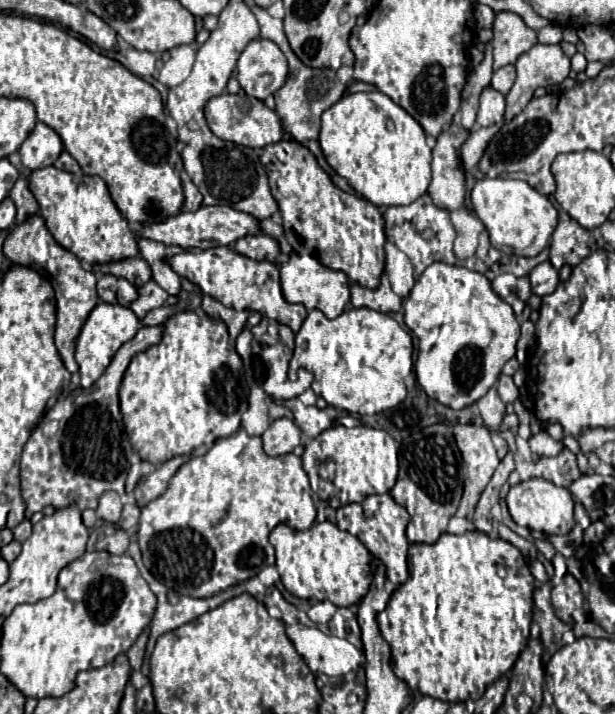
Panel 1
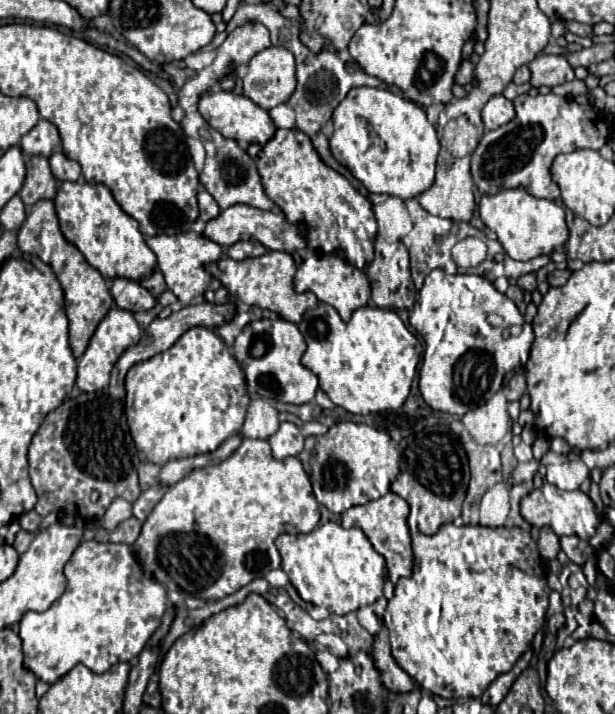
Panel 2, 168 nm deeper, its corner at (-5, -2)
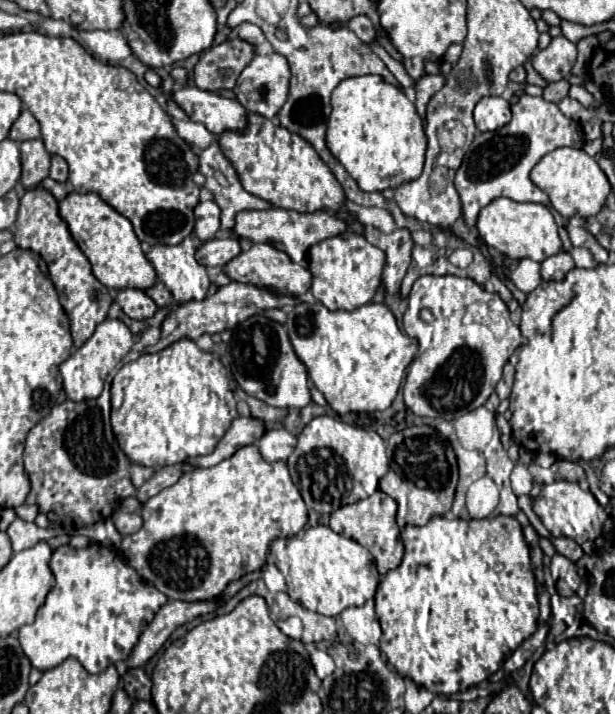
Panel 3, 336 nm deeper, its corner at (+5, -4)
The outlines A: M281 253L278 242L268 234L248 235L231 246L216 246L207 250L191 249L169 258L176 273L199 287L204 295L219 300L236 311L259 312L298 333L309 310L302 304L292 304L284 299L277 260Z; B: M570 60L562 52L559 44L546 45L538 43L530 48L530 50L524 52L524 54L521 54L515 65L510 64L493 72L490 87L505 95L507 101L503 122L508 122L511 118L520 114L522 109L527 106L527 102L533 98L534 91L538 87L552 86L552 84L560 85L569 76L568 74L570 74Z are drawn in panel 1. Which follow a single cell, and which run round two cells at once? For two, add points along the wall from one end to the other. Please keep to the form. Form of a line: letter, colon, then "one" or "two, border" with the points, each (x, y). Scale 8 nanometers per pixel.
A: two, border (230, 247), (252, 259), (266, 259), (275, 263)
B: two, border (515, 65), (516, 76), (507, 91), (507, 95)

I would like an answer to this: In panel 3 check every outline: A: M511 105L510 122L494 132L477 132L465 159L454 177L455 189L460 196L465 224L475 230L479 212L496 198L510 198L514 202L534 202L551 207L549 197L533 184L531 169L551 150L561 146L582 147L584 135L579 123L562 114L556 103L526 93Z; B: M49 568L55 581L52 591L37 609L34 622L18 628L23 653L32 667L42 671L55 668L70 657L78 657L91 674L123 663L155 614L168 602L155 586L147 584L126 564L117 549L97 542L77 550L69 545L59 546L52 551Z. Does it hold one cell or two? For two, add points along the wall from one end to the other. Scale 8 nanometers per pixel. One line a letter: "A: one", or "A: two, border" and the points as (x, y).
A: one
B: one

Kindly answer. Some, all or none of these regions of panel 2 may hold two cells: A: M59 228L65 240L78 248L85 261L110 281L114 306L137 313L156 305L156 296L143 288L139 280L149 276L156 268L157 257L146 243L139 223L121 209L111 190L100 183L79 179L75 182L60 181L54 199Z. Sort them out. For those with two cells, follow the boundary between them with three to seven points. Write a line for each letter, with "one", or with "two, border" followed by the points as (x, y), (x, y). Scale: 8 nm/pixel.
A: two, border (110, 281), (114, 277), (127, 277), (137, 281)

